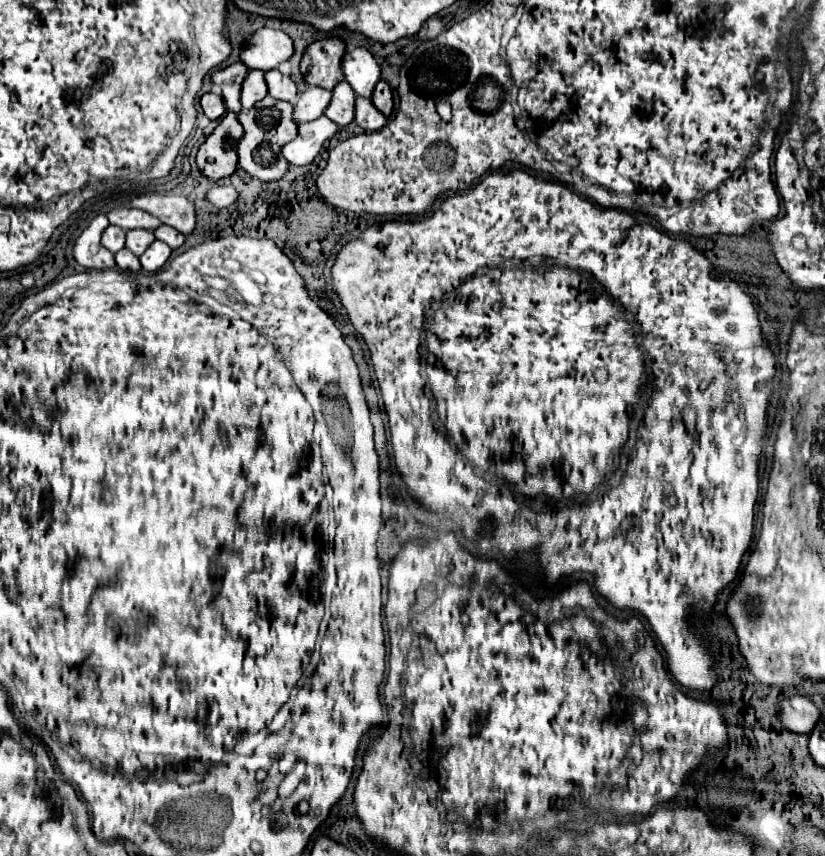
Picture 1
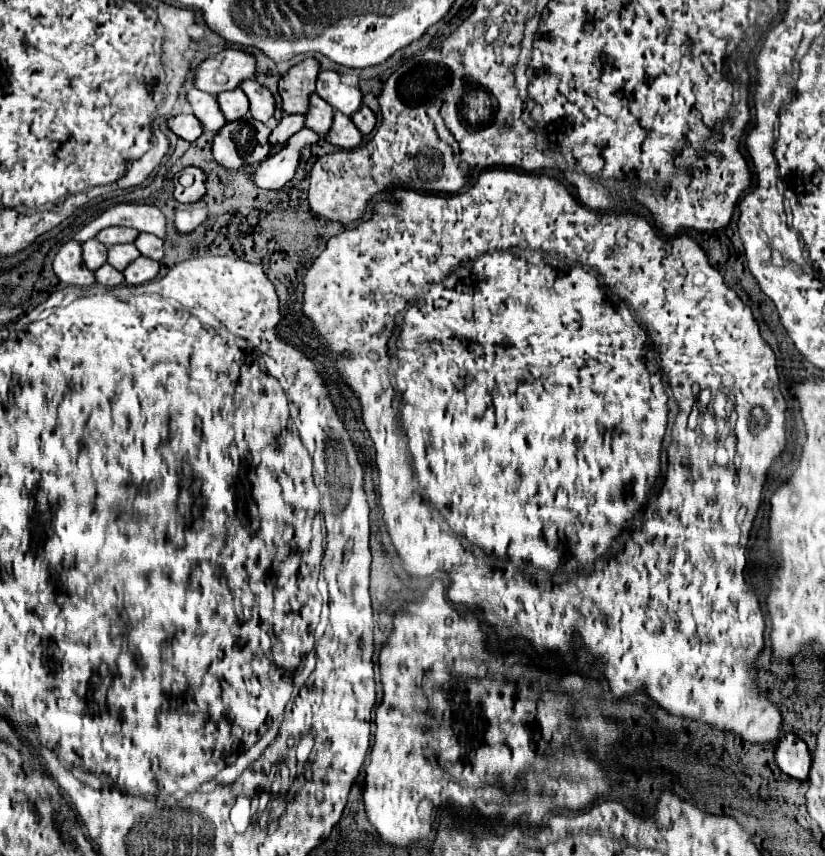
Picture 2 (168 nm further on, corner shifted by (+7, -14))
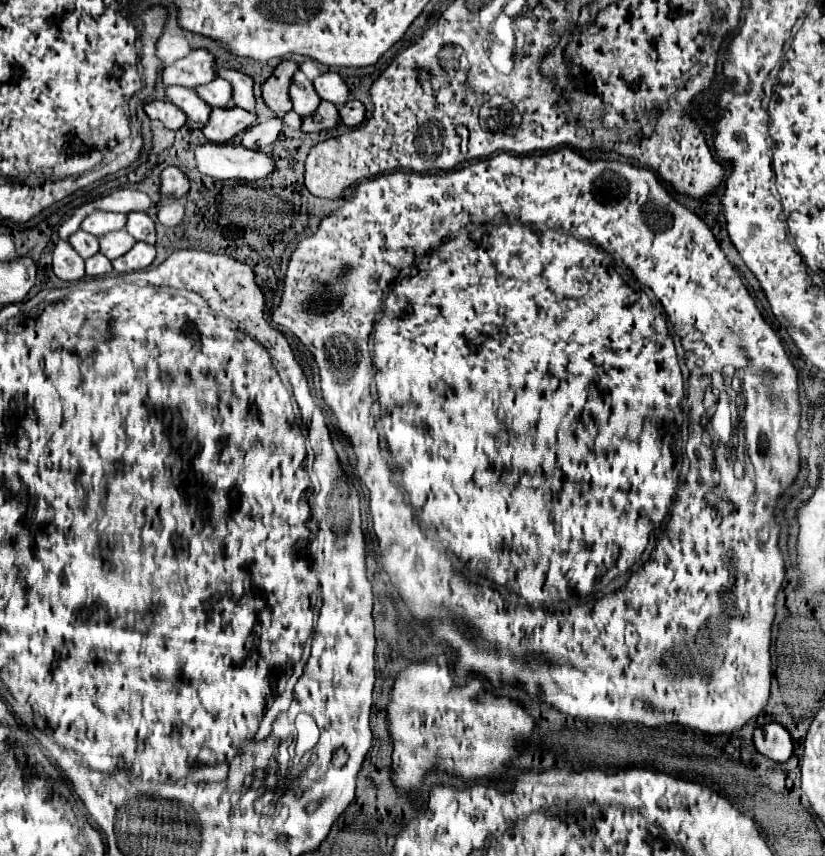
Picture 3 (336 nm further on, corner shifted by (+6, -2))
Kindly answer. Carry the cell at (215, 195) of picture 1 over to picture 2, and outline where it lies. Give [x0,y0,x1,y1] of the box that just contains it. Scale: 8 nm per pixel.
[176,206,208,234]

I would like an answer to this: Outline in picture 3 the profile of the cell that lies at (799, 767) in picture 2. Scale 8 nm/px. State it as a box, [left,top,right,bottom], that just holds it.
[753,722,793,762]

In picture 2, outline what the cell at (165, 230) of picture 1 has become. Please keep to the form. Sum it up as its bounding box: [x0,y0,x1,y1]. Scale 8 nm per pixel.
[134,234,164,260]

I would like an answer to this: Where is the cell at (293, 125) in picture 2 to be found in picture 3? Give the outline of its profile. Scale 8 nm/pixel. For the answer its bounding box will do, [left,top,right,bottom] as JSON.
[241,118,283,150]

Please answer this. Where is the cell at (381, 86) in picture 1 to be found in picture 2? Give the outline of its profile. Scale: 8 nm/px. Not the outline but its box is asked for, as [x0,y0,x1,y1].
[352,106,376,136]

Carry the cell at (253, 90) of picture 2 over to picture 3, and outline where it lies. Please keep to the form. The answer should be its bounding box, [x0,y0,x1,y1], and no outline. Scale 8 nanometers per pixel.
[215,68,255,110]

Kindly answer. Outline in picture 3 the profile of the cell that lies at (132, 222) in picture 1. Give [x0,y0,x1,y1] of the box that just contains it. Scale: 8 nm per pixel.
[81,212,127,238]

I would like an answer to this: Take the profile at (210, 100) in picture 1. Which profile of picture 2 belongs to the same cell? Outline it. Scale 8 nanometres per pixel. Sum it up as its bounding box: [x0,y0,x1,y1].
[168,114,204,142]

